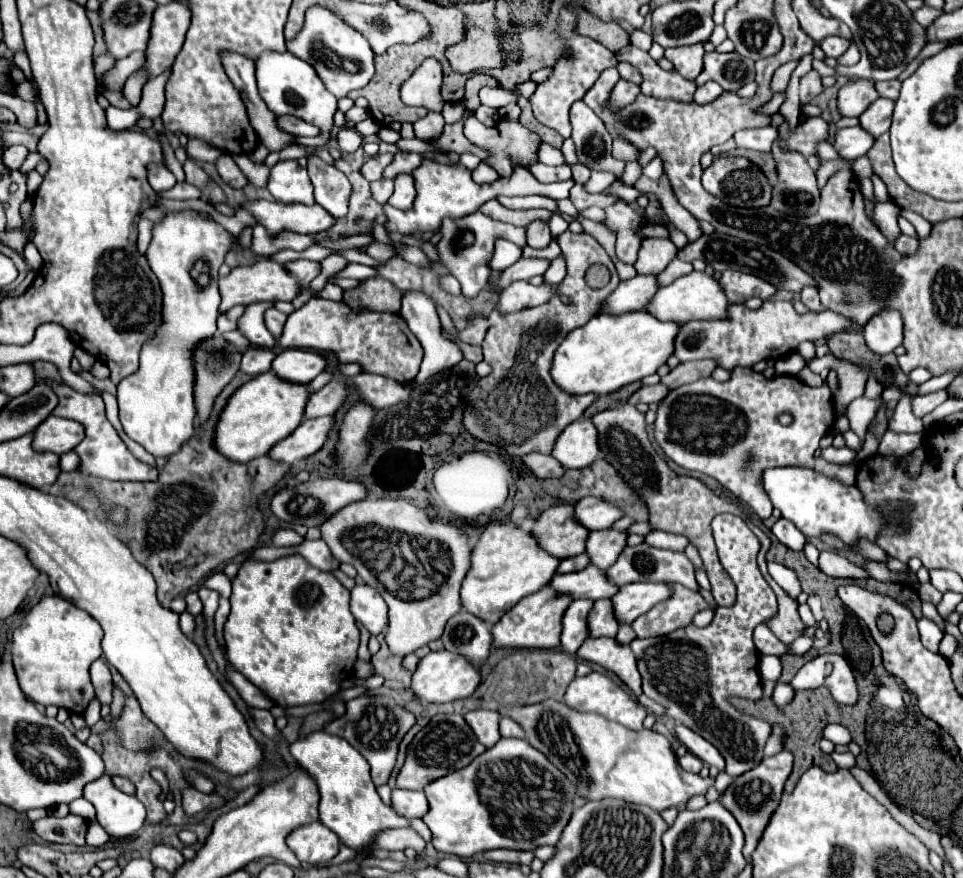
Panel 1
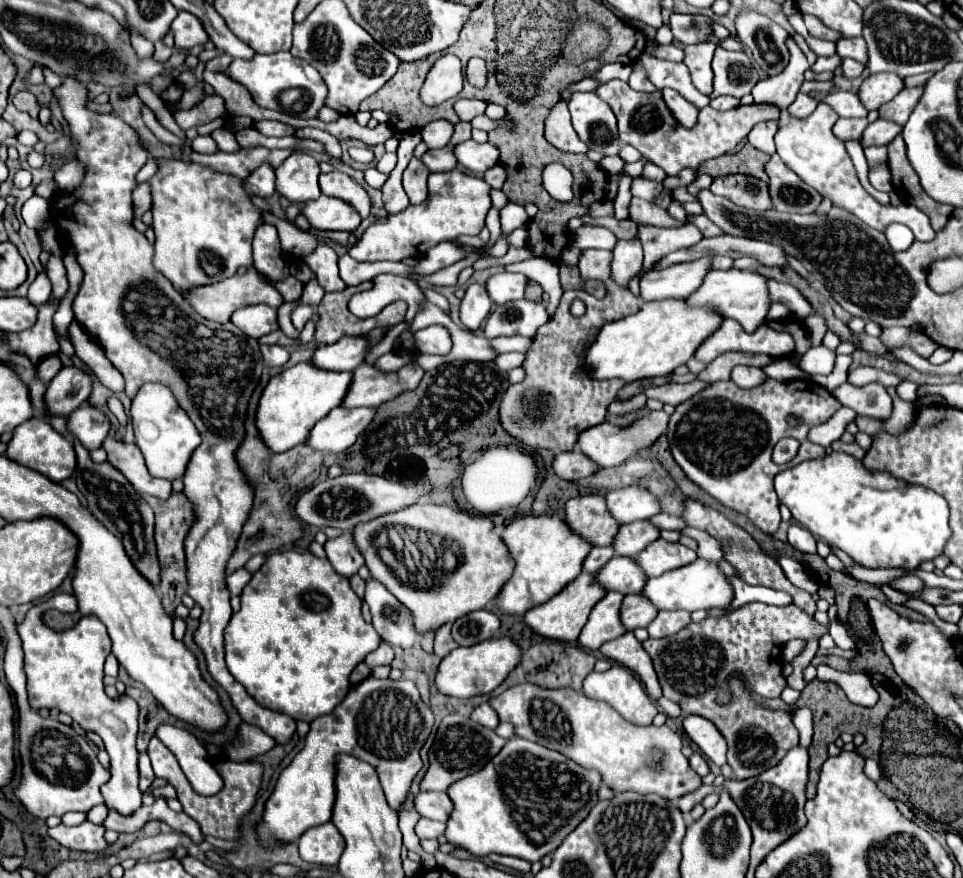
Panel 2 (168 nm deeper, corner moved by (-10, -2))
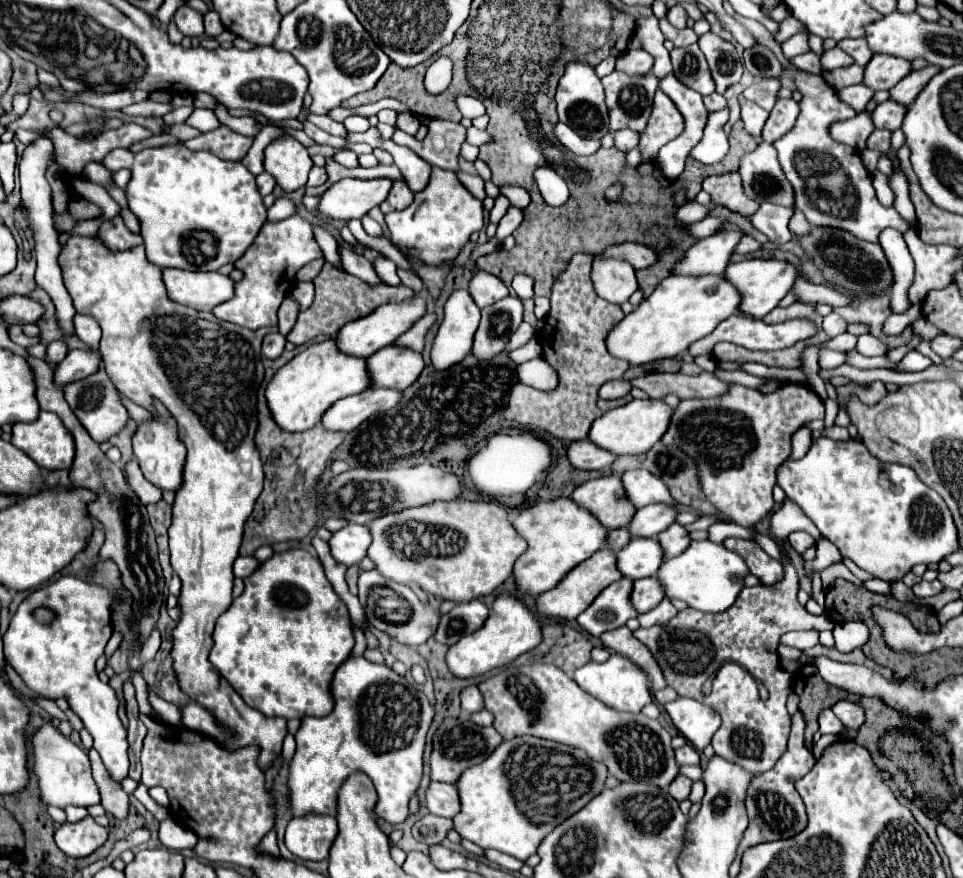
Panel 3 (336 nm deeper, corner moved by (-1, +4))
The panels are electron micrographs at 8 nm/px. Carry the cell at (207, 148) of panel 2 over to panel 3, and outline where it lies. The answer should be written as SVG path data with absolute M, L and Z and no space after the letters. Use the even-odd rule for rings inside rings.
M162 134L159 136L153 135L152 137L146 140L143 140L139 143L136 143L130 146L128 149L131 150L131 152L133 153L138 153L145 148L160 147L160 146L167 145L167 144L176 144L178 142L179 140L177 140L176 137L173 137L168 134Z

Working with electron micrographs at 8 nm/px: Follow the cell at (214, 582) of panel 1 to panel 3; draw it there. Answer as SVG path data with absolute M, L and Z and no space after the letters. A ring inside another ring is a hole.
M237 558L233 564L233 574L236 578L247 578L255 568L259 566L259 562L255 558Z

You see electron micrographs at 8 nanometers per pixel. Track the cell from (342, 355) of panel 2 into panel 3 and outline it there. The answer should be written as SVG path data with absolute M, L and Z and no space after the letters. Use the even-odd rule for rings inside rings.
M413 298L407 302L397 302L397 304L385 304L381 308L377 308L375 312L371 312L365 318L353 320L349 324L345 324L337 334L335 334L335 344L341 352L345 352L347 356L357 356L357 358L367 358L373 352L393 344L393 340L403 334L407 328L411 328L413 322L417 322L425 312L425 300L421 298Z

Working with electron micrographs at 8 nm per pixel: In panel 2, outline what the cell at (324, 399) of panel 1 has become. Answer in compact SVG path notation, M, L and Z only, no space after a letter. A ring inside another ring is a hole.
M360 364L342 406L380 406L398 394L418 388L422 376L424 370L418 364L406 364L396 372L380 372L374 364Z

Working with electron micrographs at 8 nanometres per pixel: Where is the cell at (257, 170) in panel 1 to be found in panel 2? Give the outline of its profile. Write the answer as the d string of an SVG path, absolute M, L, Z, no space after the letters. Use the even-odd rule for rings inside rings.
M224 128L215 130L211 136L217 143L220 151L236 152L240 150L240 146L236 141L235 135Z

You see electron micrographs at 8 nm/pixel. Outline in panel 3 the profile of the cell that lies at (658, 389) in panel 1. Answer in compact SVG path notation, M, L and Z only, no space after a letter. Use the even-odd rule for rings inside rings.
M681 372L675 374L647 374L643 378L633 378L631 384L649 394L649 398L663 398L667 394L675 394L683 398L703 398L717 396L725 392L725 382L721 382L713 372L701 372L699 376L685 376Z

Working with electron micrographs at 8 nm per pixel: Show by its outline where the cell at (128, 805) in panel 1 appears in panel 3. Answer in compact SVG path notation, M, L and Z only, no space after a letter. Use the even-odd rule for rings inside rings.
M61 576L59 580L55 580L49 586L43 586L39 590L33 590L17 608L17 612L13 614L9 628L3 636L3 644L5 644L5 660L7 664L21 676L21 680L25 682L27 688L31 688L33 692L37 692L43 698L49 700L57 700L57 698L65 698L69 702L69 708L83 720L85 728L89 730L89 734L93 736L95 744L93 748L99 752L109 776L113 782L123 782L129 774L129 758L127 758L127 730L123 728L121 720L119 720L119 700L115 690L109 684L103 684L95 672L95 662L97 658L103 654L103 648L107 644L107 640L113 634L113 626L109 622L109 604L111 604L111 596L103 590L97 588L95 584L89 584L81 578L73 578L73 576ZM39 606L47 606L53 608L57 612L57 620L53 620L53 624L37 624L31 618L31 610L39 608Z

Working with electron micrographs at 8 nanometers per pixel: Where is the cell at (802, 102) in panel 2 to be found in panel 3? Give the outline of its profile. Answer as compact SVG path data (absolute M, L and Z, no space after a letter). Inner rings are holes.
M779 98L763 128L763 140L771 144L777 138L781 138L785 132L793 128L797 116L799 116L799 104L793 98Z

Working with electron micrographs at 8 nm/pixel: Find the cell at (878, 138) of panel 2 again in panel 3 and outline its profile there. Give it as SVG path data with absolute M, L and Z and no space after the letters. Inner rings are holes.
M891 100L879 104L875 110L873 110L873 124L875 128L883 128L883 130L899 130L901 128L901 122L903 122L903 116L905 116L905 106L901 104L895 104Z

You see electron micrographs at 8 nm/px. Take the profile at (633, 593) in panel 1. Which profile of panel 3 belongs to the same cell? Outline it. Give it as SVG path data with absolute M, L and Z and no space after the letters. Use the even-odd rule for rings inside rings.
M693 540L681 556L665 560L655 578L665 590L665 596L669 600L679 598L685 600L691 608L701 610L701 612L723 612L727 610L737 594L743 588L743 578L749 574L745 562L741 562L741 556L735 552L727 552L723 544L713 544L709 540L697 542Z

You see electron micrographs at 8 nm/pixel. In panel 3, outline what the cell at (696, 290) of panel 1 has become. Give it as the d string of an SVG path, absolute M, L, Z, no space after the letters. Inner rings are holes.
M743 260L743 262L729 262L721 276L741 292L739 312L755 320L761 320L791 290L793 280L797 278L797 270L789 262L781 260Z

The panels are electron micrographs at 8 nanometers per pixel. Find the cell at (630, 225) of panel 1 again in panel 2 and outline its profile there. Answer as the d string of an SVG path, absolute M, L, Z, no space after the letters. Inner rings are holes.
M640 240L617 242L612 254L610 278L616 284L628 288L628 282L642 268L642 246L640 246Z

